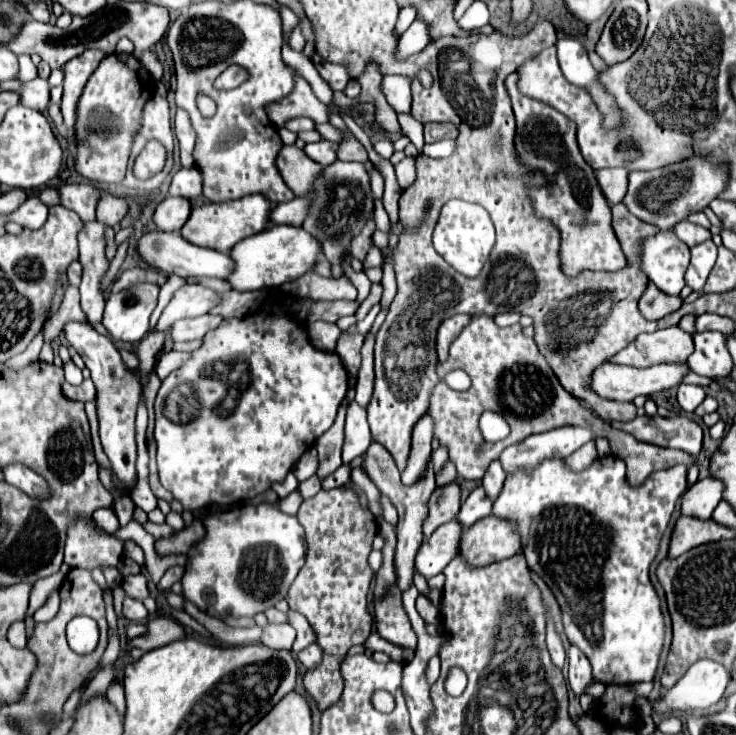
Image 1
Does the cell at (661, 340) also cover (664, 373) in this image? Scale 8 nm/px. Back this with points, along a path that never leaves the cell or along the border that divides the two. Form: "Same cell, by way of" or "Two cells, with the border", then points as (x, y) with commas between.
Two cells, with the border (610, 361), (615, 364), (624, 364), (637, 368), (648, 368), (649, 366), (654, 366), (655, 364), (662, 363), (686, 362)

